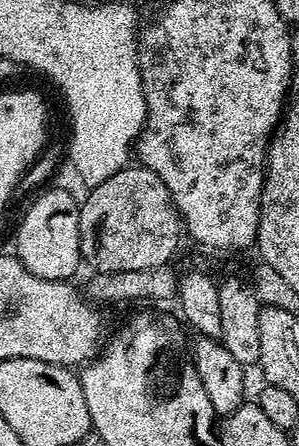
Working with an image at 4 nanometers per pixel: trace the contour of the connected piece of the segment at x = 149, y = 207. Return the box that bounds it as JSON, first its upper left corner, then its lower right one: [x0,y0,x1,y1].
[80,166,182,273]

